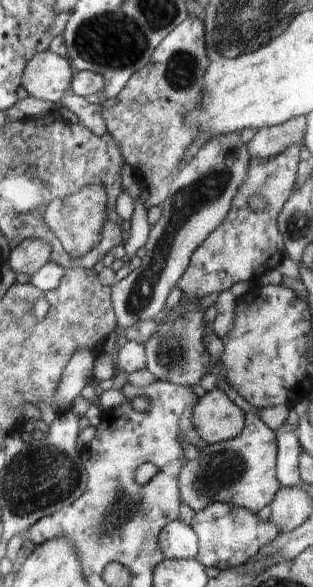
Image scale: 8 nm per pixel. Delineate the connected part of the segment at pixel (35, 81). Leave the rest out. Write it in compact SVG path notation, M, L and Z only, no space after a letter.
M50 50L35 54L26 63L21 85L29 96L58 104L71 88L74 72L70 63Z

